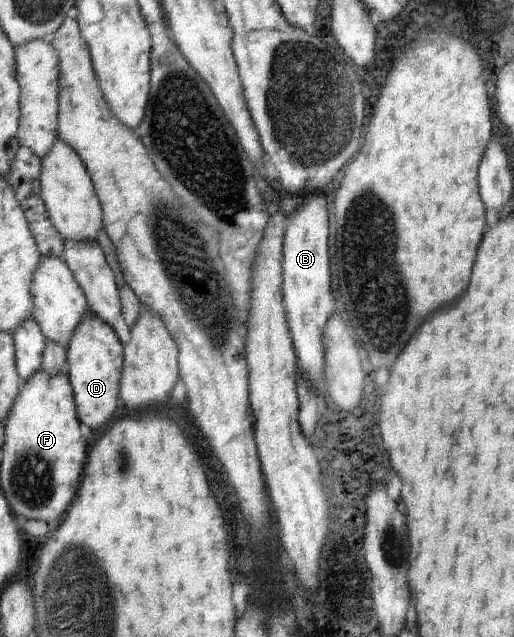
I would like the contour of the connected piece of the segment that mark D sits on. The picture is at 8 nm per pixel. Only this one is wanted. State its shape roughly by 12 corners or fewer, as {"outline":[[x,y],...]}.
{"outline":[[85,312],[66,348],[77,418],[93,432],[119,408],[123,343]]}

